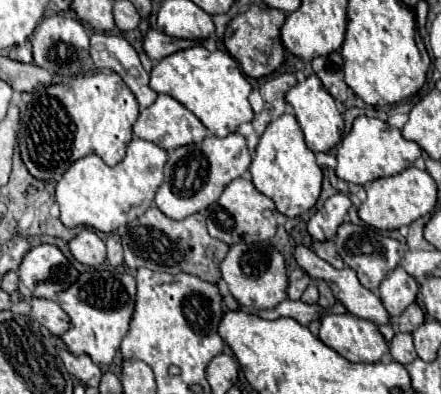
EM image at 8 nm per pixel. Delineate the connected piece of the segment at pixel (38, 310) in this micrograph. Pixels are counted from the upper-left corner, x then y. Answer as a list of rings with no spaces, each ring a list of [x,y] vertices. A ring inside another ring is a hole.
[[[31,299],[31,317],[45,325],[53,335],[63,335],[69,329],[69,315],[51,299]]]

